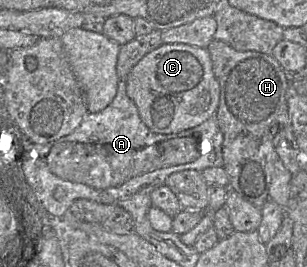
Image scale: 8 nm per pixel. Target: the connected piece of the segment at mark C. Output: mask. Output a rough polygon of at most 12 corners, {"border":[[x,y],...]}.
{"border":[[162,44],[130,71],[143,123],[177,133],[215,116],[208,50]]}

